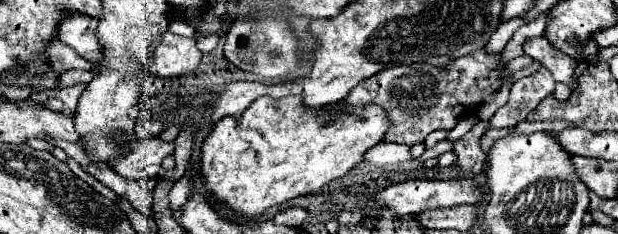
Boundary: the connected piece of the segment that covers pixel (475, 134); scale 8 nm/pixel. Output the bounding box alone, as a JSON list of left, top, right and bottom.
[453,121,489,177]

